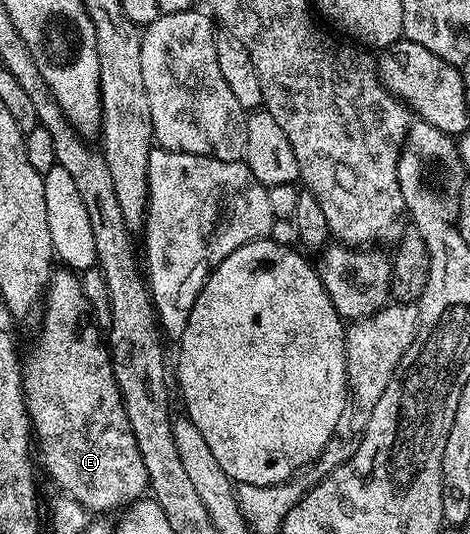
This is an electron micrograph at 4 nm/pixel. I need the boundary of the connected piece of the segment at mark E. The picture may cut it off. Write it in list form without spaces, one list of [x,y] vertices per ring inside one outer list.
[[[51,272],[50,284],[44,294],[44,308],[40,313],[42,330],[30,354],[27,357],[25,354],[20,365],[22,398],[37,450],[39,447],[42,451],[42,465],[47,475],[62,488],[59,490],[65,496],[91,514],[102,515],[105,509],[116,509],[120,505],[126,507],[139,500],[148,489],[146,472],[112,371],[110,350],[99,328],[88,316],[81,280],[73,272],[61,272]]]

